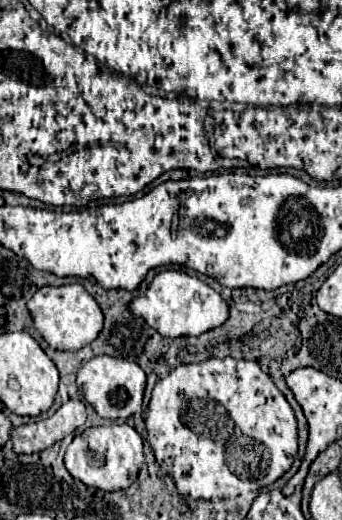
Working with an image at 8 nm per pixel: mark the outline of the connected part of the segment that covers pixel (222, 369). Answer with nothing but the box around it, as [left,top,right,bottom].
[144,358,298,500]

